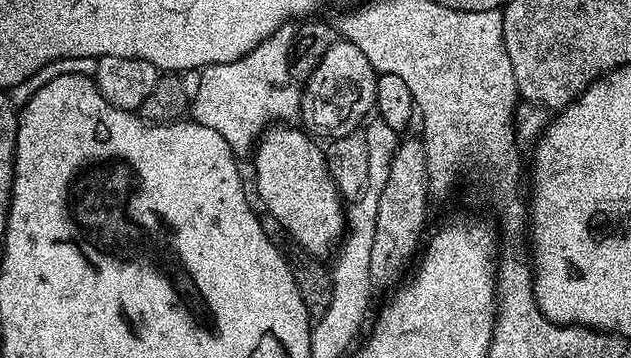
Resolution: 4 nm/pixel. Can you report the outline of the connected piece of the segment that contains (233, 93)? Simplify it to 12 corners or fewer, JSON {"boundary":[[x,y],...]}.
{"boundary":[[286,23],[231,63],[206,65],[191,117],[248,154],[269,123],[269,65],[289,61]]}

